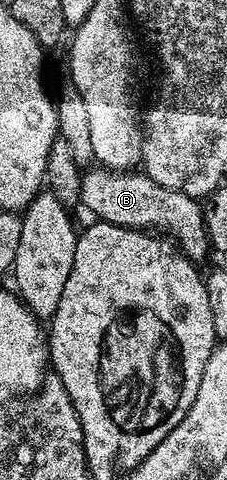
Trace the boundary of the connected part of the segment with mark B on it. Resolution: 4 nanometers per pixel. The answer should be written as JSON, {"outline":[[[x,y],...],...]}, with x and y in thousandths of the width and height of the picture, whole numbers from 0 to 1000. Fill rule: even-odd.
{"outline":[[[441,342],[379,352],[357,365],[352,427],[379,429],[414,446],[405,450],[414,456],[485,463],[511,471],[568,471],[586,479],[634,479],[643,483],[740,483],[771,498],[780,510],[797,515],[797,523],[872,550],[899,548],[899,538],[930,529],[921,485],[903,473],[903,440],[890,423],[806,400],[771,400],[753,392],[718,392],[718,383],[683,383],[683,375],[665,375],[656,365],[634,358],[467,354]]]}

